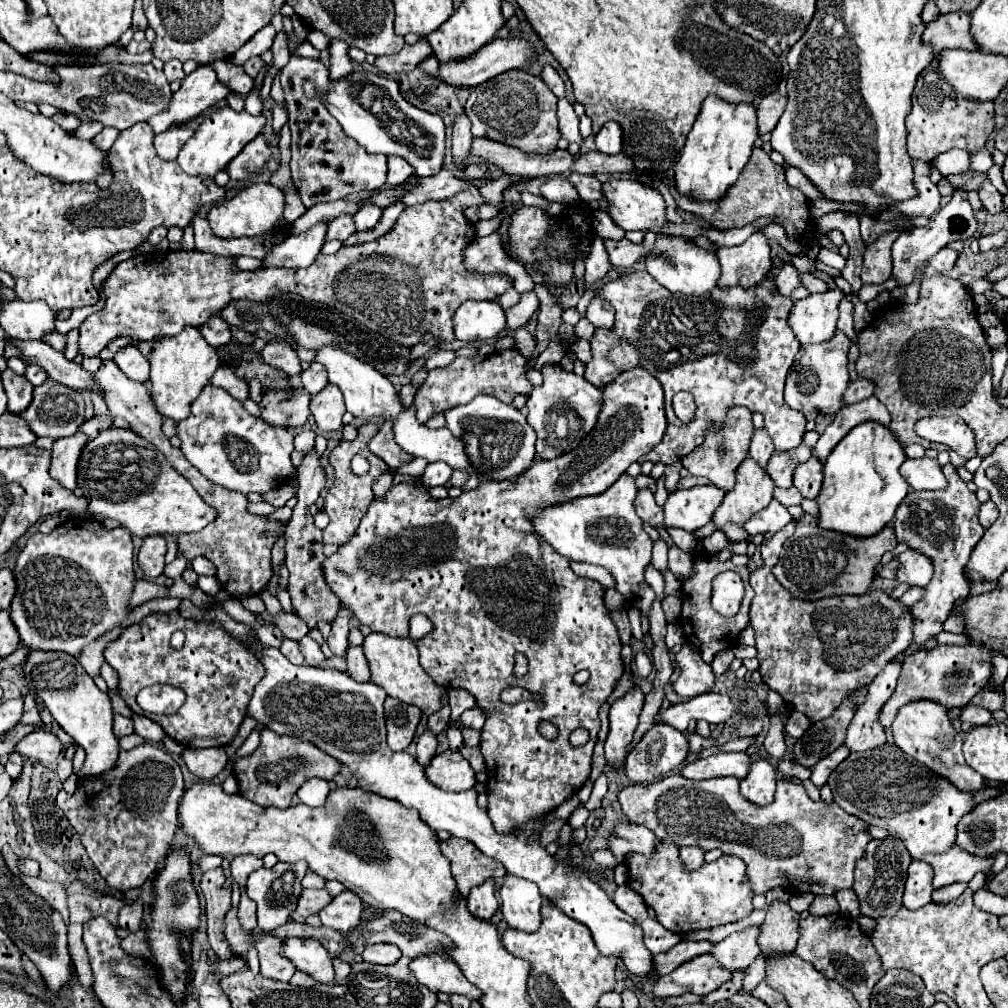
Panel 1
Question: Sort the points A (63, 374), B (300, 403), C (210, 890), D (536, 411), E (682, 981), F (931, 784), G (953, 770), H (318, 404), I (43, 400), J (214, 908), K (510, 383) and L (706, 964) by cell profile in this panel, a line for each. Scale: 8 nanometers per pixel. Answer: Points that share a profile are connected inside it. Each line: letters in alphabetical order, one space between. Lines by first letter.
A
B
C J
D
E L
F
G
H
I
K

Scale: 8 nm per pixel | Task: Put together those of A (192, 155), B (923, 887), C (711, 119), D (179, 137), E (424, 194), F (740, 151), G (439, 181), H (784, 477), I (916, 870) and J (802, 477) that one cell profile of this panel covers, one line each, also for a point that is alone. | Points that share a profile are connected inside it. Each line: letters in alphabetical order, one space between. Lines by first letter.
A
B I
C F
D
E G
H
J

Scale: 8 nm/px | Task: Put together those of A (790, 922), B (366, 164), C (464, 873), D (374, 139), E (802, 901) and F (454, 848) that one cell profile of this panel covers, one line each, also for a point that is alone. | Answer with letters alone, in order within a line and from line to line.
A
B
C F
D
E

